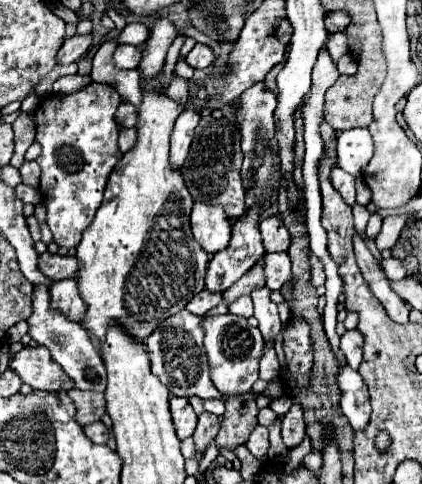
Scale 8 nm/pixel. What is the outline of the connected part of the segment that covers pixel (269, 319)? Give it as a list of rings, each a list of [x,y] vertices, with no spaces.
[[[268,287],[256,289],[250,297],[254,301],[254,317],[258,319],[258,329],[262,331],[264,339],[266,341],[276,339],[282,331],[282,323],[280,323],[278,311],[276,311],[276,303],[270,301]]]

